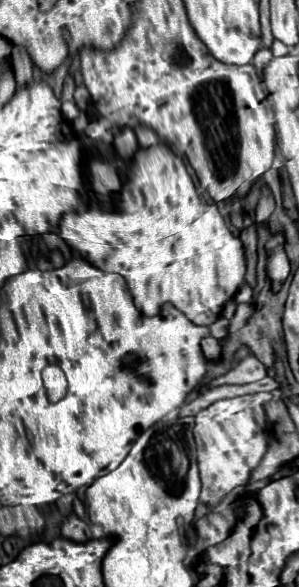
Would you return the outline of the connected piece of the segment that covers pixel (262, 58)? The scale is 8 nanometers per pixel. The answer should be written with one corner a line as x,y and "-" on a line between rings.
262,48
262,50
258,50
258,54
254,56
254,66
256,66
256,70
258,70
258,74
262,76
262,70
264,70
264,66
268,64
272,60
272,52
268,50
268,48

